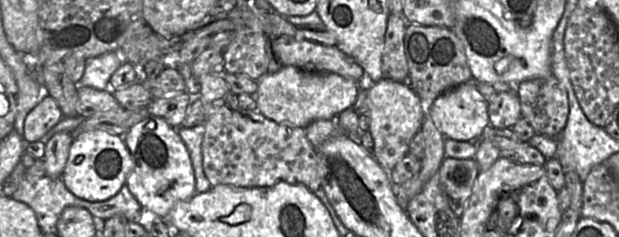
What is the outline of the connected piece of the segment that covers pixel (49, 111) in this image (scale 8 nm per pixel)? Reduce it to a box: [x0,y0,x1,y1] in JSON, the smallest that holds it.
[23,95,63,144]

